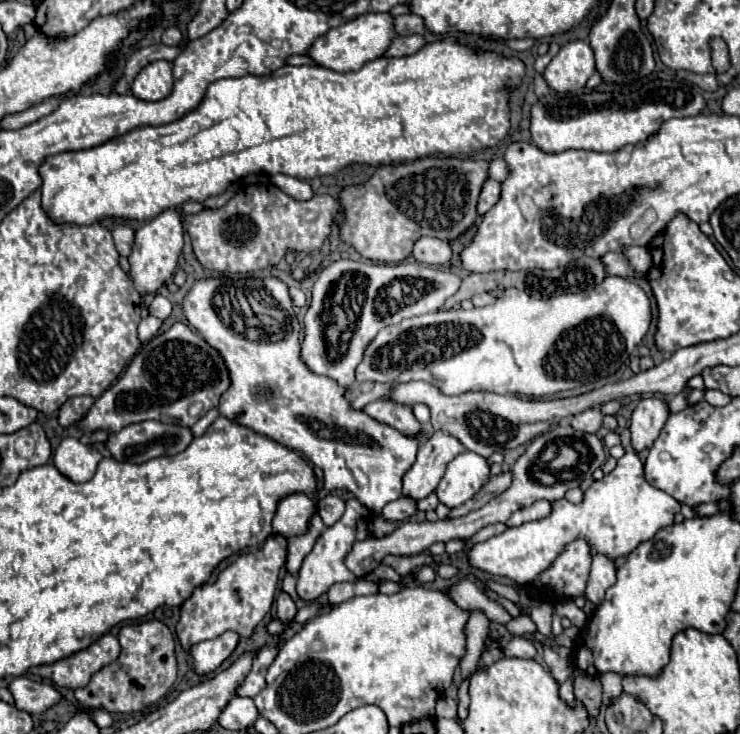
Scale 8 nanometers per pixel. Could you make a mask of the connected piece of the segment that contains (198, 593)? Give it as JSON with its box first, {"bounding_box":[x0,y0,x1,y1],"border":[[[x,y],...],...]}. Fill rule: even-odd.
{"bounding_box":[176,534,286,650],"border":[[[272,534],[262,550],[240,554],[232,564],[228,564],[216,578],[214,584],[198,586],[192,596],[180,608],[180,620],[176,626],[176,636],[184,650],[192,644],[220,636],[226,630],[238,632],[248,638],[256,624],[270,612],[274,602],[274,592],[278,584],[278,572],[286,562],[286,538]]]}

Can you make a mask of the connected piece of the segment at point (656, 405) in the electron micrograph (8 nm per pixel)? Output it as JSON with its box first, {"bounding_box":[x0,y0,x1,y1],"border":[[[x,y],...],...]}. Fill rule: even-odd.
{"bounding_box":[630,396,670,450],"border":[[[656,396],[642,398],[632,412],[630,420],[630,432],[632,432],[632,446],[634,450],[650,448],[650,444],[658,438],[660,430],[664,428],[666,420],[670,416],[668,402]]]}

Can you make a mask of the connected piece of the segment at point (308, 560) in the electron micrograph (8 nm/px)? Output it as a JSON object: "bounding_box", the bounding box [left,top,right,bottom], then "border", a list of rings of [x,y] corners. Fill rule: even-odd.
{"bounding_box":[296,498,370,602],"border":[[[350,498],[346,502],[346,512],[342,514],[342,518],[320,534],[312,552],[304,558],[304,562],[298,570],[296,592],[304,602],[314,602],[318,596],[328,592],[328,588],[336,582],[354,582],[356,580],[356,576],[342,564],[342,560],[344,560],[346,552],[350,552],[350,548],[356,540],[368,538],[368,516],[370,516],[370,510],[366,506],[362,506],[356,498]]]}

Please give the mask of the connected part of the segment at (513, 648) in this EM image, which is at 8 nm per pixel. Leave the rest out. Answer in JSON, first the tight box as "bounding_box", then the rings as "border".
{"bounding_box":[504,636,536,658],"border":[[[514,636],[506,646],[504,646],[504,654],[506,656],[516,656],[516,658],[534,658],[536,656],[536,648],[528,638],[522,636]]]}

